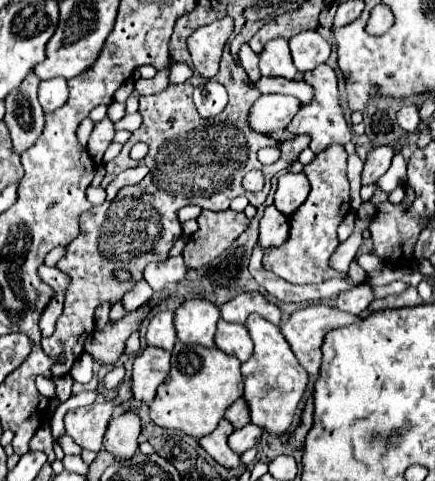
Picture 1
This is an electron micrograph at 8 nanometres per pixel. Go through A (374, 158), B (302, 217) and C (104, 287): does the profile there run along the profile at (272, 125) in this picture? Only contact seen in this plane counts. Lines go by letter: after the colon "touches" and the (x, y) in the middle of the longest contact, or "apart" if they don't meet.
A: apart
B: apart
C: touches (247, 120)

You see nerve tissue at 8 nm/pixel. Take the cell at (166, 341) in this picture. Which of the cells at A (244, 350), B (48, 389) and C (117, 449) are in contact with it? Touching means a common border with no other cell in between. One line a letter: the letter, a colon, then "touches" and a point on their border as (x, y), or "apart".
A: apart
B: apart
C: apart

